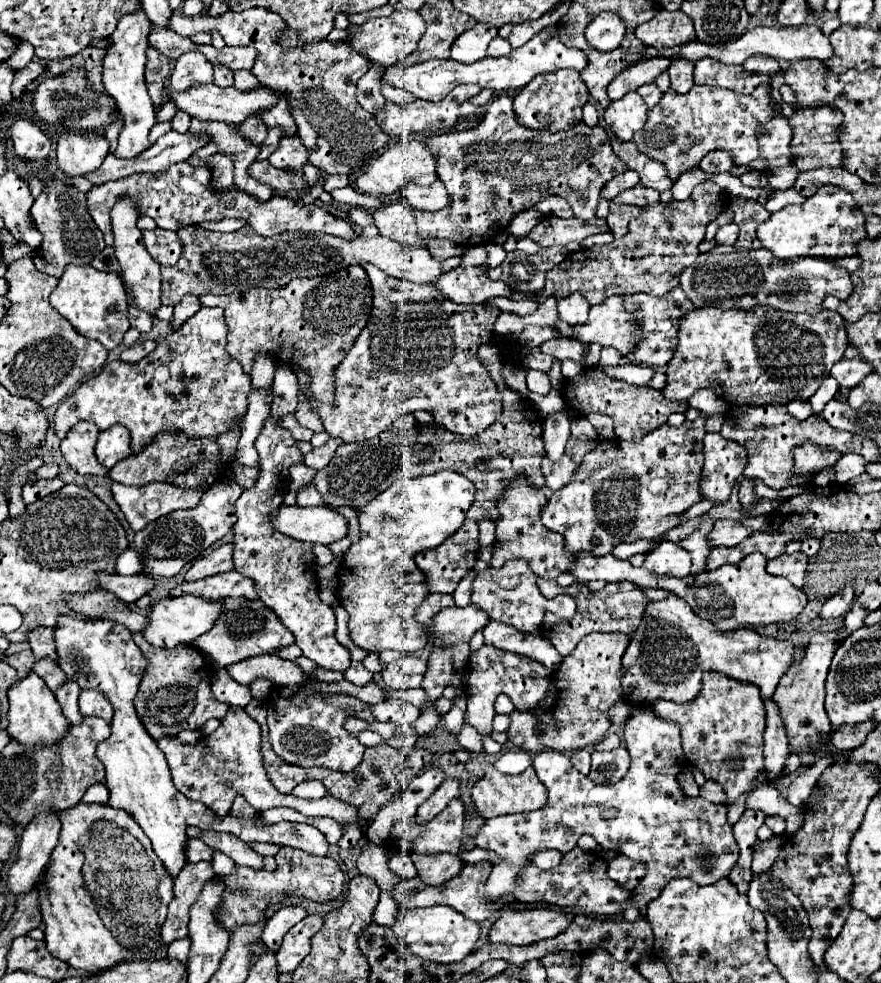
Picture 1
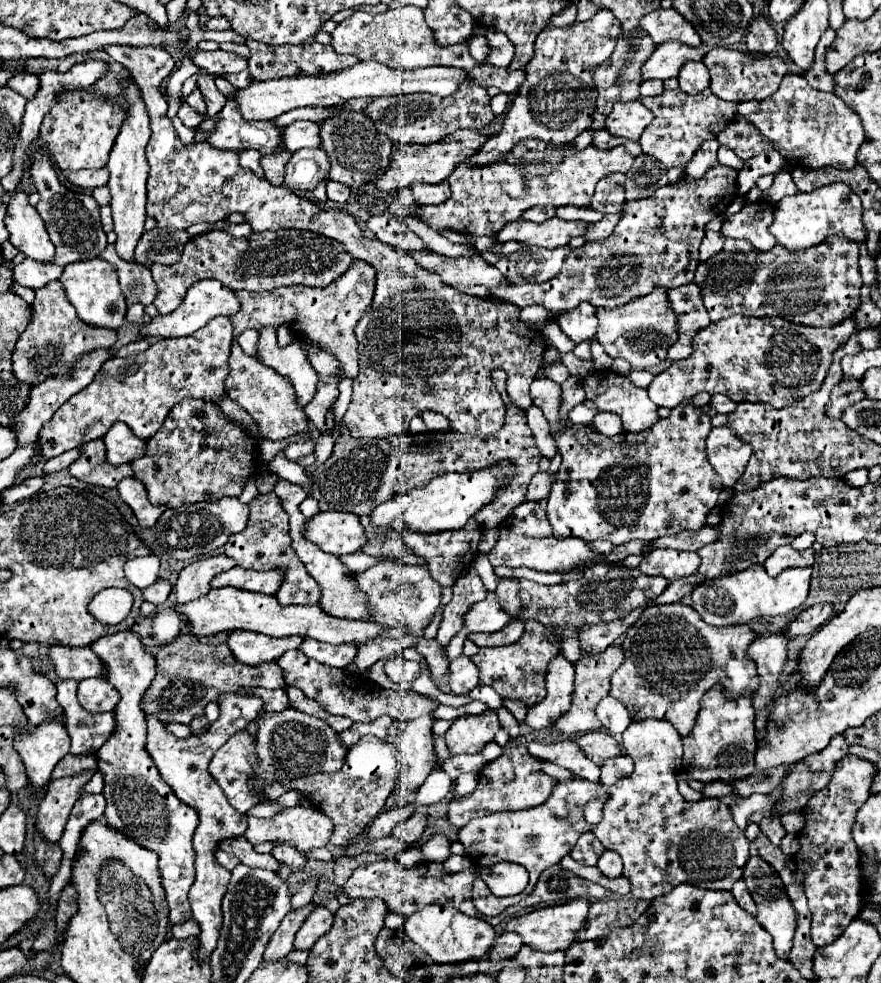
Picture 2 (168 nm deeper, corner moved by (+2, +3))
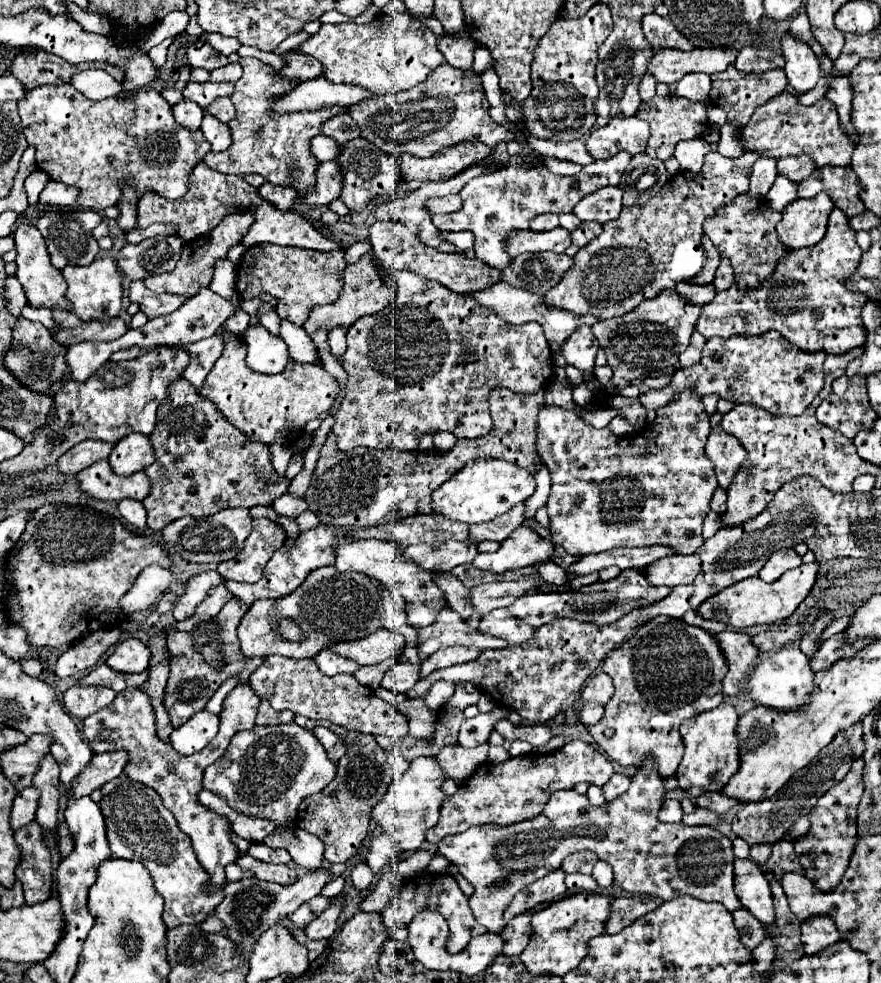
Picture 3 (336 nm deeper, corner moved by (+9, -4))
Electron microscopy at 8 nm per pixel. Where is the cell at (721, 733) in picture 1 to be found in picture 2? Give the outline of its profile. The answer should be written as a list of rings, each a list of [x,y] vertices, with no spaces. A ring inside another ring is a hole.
[[[722,685],[710,689],[700,701],[700,713],[692,733],[684,739],[684,771],[702,783],[730,783],[756,771],[754,749],[758,749],[758,741],[754,741],[754,721],[756,711],[752,707],[752,695],[728,699]]]

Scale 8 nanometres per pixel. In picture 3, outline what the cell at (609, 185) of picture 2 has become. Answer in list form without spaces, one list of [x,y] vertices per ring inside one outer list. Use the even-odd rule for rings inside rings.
[[[615,186],[609,188],[601,188],[599,192],[585,196],[575,208],[573,214],[581,220],[581,222],[589,222],[589,220],[597,220],[597,222],[609,222],[619,218],[621,212],[621,198],[623,192]]]

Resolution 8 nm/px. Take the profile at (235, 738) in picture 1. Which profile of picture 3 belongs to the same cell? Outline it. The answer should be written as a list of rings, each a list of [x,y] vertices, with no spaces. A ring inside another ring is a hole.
[[[239,684],[237,688],[233,688],[229,692],[229,696],[225,698],[223,710],[219,714],[219,718],[221,718],[219,734],[201,752],[195,752],[191,756],[181,756],[169,744],[165,744],[157,738],[155,722],[151,722],[153,708],[151,708],[149,696],[141,688],[127,688],[127,690],[119,692],[111,706],[107,706],[107,708],[95,712],[91,718],[83,720],[83,734],[85,734],[91,750],[95,750],[97,754],[111,752],[111,750],[129,752],[131,760],[125,768],[125,774],[131,780],[137,780],[137,782],[153,788],[161,796],[165,808],[173,812],[179,828],[191,838],[197,860],[211,876],[211,882],[209,882],[211,890],[217,890],[219,886],[225,884],[225,866],[235,862],[237,848],[229,838],[227,818],[215,814],[213,810],[207,810],[197,800],[199,790],[203,790],[203,784],[201,784],[203,770],[217,760],[217,752],[227,750],[227,744],[237,730],[249,730],[255,726],[259,702],[261,702],[259,696],[255,696],[255,692],[251,690],[249,684]]]

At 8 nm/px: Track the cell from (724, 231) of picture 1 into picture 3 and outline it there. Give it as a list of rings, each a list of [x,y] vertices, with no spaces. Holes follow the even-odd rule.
[[[743,194],[731,200],[731,204],[719,208],[715,216],[703,222],[703,230],[719,250],[719,256],[729,260],[739,290],[747,292],[751,288],[761,286],[761,282],[765,282],[767,276],[775,272],[779,260],[789,252],[789,248],[777,238],[775,232],[779,220],[781,212],[773,210],[765,198],[753,198]]]

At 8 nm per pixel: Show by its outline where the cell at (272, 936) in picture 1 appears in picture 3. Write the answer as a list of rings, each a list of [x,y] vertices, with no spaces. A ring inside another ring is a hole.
[[[291,824],[283,832],[271,832],[263,844],[271,848],[285,848],[291,858],[307,870],[317,870],[323,864],[323,842],[317,836],[301,830],[297,824]]]

